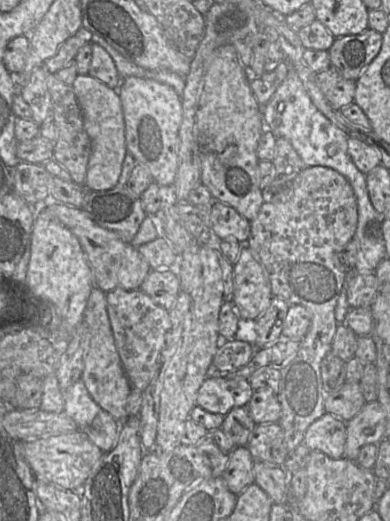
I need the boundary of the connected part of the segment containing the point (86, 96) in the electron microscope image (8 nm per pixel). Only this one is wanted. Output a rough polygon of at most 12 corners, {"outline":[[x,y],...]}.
{"outline":[[88,74],[71,87],[91,139],[85,185],[118,184],[128,152],[119,93]]}

